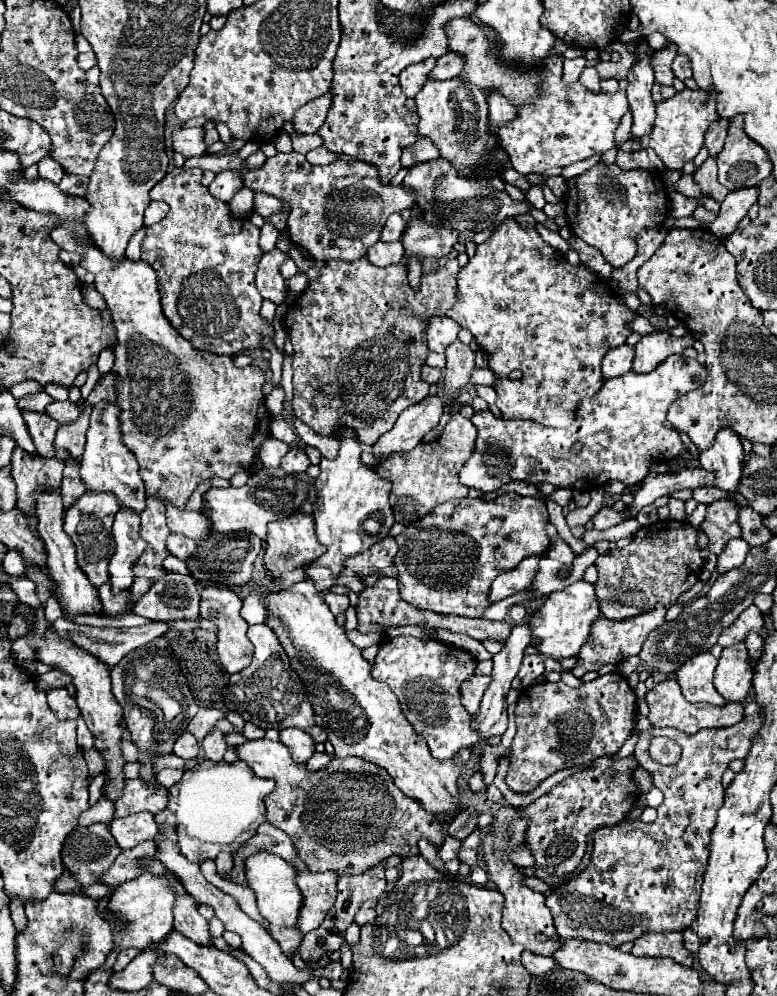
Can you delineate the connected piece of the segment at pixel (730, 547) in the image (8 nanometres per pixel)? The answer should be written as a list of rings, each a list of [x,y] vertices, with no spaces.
[[[743,537],[731,539],[731,541],[727,543],[727,549],[719,555],[717,571],[719,571],[719,573],[725,573],[725,571],[729,571],[729,569],[735,569],[735,567],[743,565],[749,549],[751,549],[751,545],[749,545]]]

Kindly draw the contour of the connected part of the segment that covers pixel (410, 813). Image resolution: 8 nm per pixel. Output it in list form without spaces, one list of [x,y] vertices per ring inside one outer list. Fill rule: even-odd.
[[[255,739],[239,745],[239,759],[245,761],[257,777],[271,777],[275,779],[277,787],[269,795],[269,817],[267,821],[271,825],[277,825],[277,829],[285,831],[295,845],[297,857],[307,865],[309,871],[313,873],[323,873],[323,871],[333,871],[339,877],[343,875],[357,875],[373,869],[381,861],[385,861],[389,855],[399,855],[399,857],[411,857],[419,855],[417,841],[425,837],[431,845],[441,847],[445,841],[445,831],[441,819],[427,811],[417,799],[405,797],[403,791],[399,791],[385,773],[375,763],[369,763],[361,757],[333,757],[331,763],[325,769],[319,771],[309,771],[307,763],[297,763],[281,741],[269,741],[269,739]]]

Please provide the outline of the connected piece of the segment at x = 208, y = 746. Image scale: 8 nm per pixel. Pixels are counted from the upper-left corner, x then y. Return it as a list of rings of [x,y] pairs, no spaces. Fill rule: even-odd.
[[[213,727],[213,731],[203,739],[203,749],[205,749],[205,755],[211,759],[211,761],[221,761],[223,759],[223,753],[227,749],[227,743],[225,743],[225,733],[219,731],[217,727]]]

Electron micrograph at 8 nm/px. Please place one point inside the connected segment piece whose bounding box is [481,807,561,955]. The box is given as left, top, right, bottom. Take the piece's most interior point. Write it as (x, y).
(525, 916)

